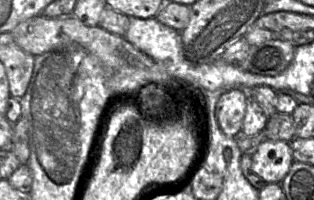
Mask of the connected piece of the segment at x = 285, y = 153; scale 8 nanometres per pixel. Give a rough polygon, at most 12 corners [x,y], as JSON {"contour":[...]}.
{"contour":[[265,140],[251,155],[266,183],[281,184],[292,163],[291,143]]}

